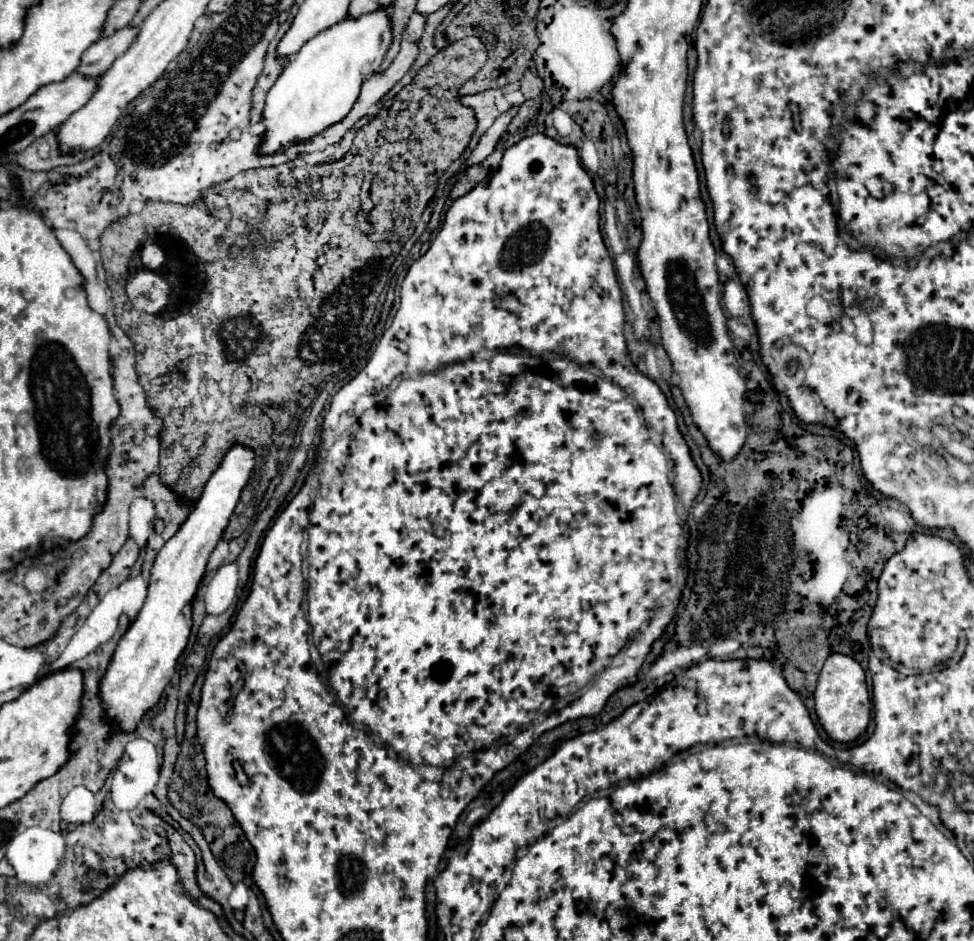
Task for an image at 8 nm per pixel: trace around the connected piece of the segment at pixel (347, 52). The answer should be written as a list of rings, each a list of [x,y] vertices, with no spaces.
[[[374,10],[372,14],[362,14],[360,18],[344,18],[336,22],[336,26],[330,26],[328,30],[322,30],[316,34],[316,38],[310,38],[300,52],[296,52],[292,58],[288,58],[284,72],[278,76],[274,86],[270,88],[266,96],[266,106],[262,120],[266,124],[262,152],[278,152],[294,142],[304,142],[328,128],[334,122],[340,122],[354,106],[360,86],[366,78],[370,78],[382,64],[388,46],[392,44],[392,16],[388,10]]]

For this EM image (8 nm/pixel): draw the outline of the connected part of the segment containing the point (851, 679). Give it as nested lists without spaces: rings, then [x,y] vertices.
[[[830,654],[818,676],[818,686],[814,690],[816,714],[826,730],[826,734],[836,742],[856,740],[870,722],[870,694],[866,686],[866,674],[862,666],[846,654]]]

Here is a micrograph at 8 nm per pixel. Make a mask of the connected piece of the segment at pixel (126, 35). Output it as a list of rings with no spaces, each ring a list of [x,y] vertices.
[[[128,26],[124,30],[118,30],[116,34],[110,34],[108,38],[98,40],[84,52],[78,72],[82,72],[84,76],[104,74],[114,64],[114,60],[120,58],[120,54],[124,54],[128,46],[132,46],[138,32],[140,32],[138,26]]]

